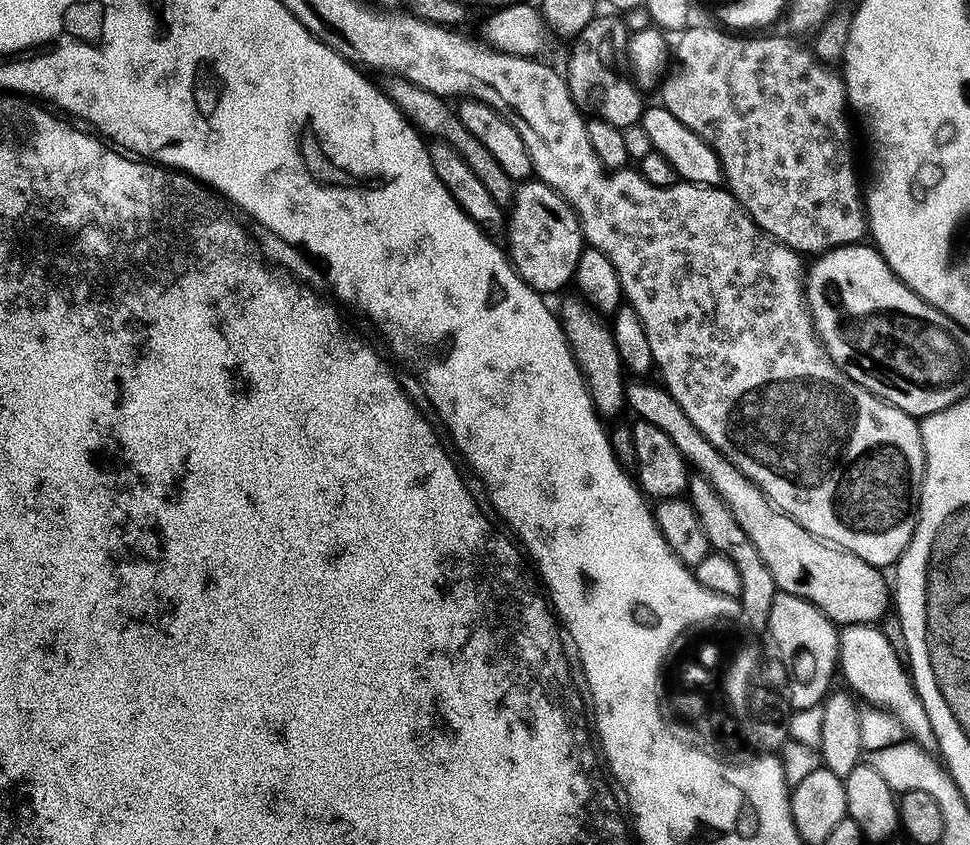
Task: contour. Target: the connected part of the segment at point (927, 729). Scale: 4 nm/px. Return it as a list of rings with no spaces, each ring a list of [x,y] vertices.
[[[850,624],[839,629],[839,671],[857,697],[862,696],[869,705],[892,713],[905,733],[923,749],[936,748],[936,735],[930,726],[930,718],[922,706],[920,696],[912,684],[912,677],[901,653],[879,632],[879,627],[870,624]]]

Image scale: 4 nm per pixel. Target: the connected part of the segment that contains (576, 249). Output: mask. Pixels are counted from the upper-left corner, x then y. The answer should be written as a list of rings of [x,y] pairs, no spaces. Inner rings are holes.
[[[529,178],[515,185],[511,205],[506,212],[506,228],[507,224],[506,255],[509,263],[512,264],[513,271],[520,276],[524,284],[535,292],[549,294],[548,292],[558,291],[567,282],[576,263],[582,260],[582,253],[586,248],[584,235],[580,232],[580,222],[576,218],[576,211],[549,184]]]

